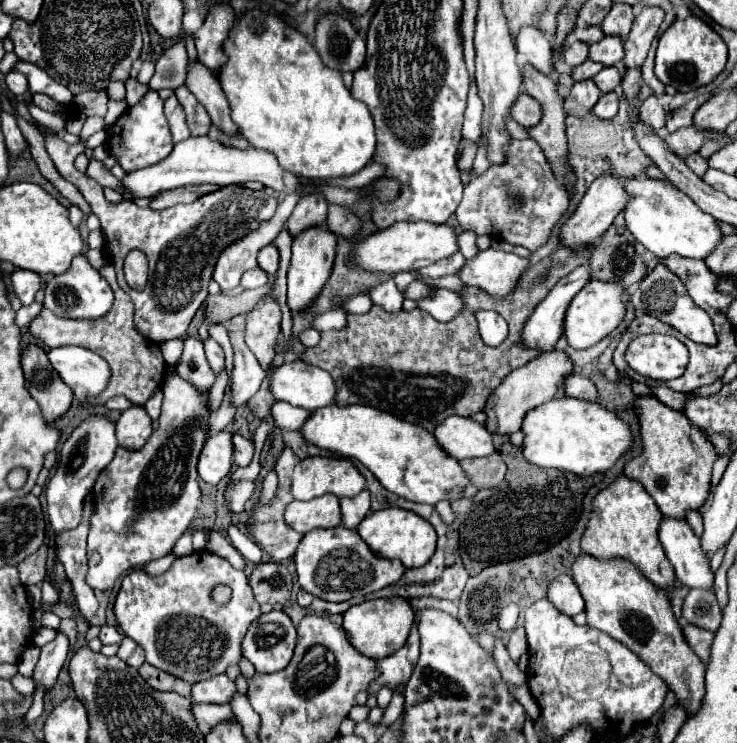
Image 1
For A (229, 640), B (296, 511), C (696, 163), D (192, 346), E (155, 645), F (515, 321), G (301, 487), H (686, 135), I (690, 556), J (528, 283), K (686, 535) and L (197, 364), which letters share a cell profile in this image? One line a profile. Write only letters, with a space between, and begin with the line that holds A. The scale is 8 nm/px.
A E
B
C
D L
F J
G
H
I K

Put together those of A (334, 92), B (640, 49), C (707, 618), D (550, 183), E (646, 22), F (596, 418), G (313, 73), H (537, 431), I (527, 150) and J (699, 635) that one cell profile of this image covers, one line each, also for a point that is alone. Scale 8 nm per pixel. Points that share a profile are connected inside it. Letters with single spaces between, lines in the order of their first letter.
A G
B E
C
D I
F H
J

